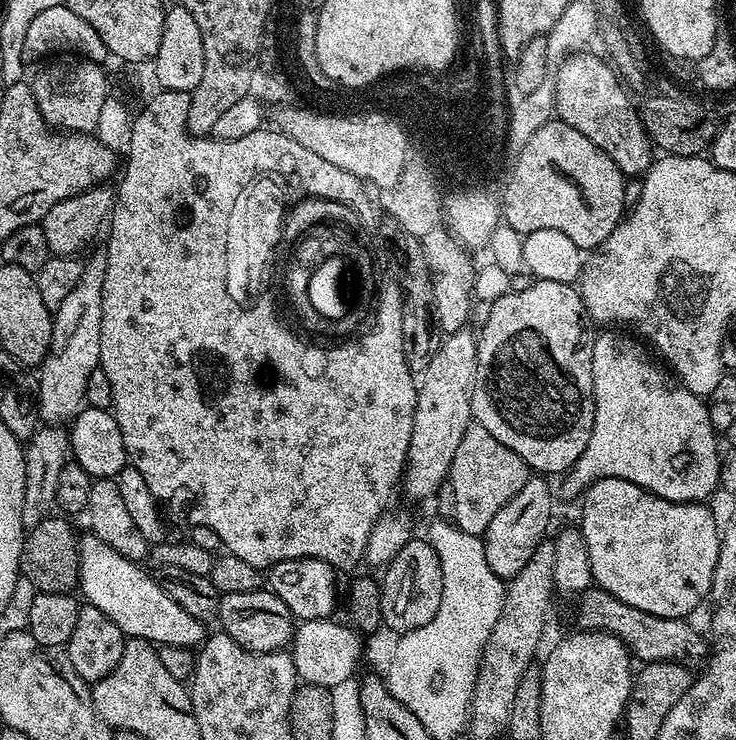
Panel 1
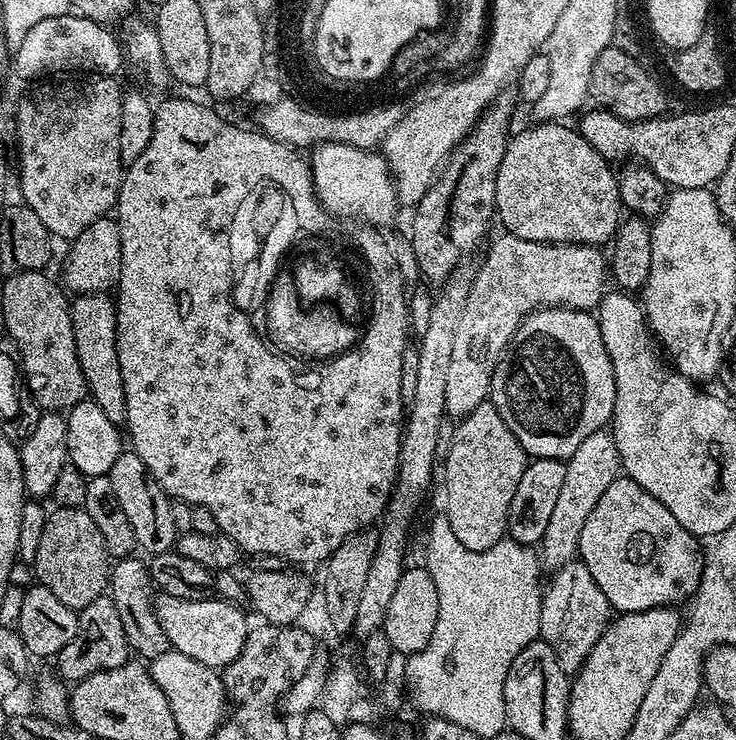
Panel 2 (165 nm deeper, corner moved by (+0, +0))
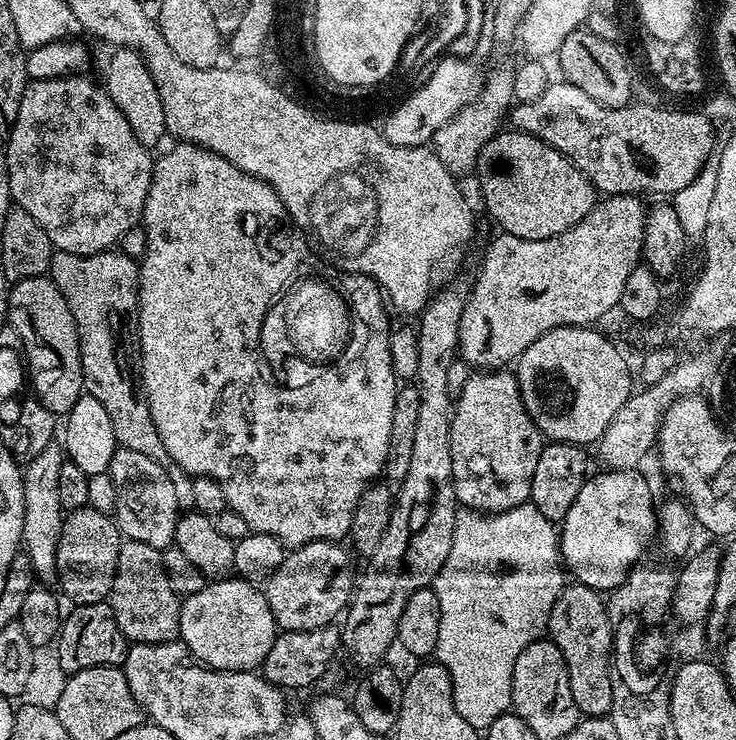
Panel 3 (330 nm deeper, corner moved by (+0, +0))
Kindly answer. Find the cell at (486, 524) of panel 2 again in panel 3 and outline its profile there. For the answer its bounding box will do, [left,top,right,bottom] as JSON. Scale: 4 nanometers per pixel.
[450,370,546,514]

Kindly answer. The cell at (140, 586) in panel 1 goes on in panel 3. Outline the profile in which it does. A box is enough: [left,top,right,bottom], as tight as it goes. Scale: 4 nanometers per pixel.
[179,578,277,669]

